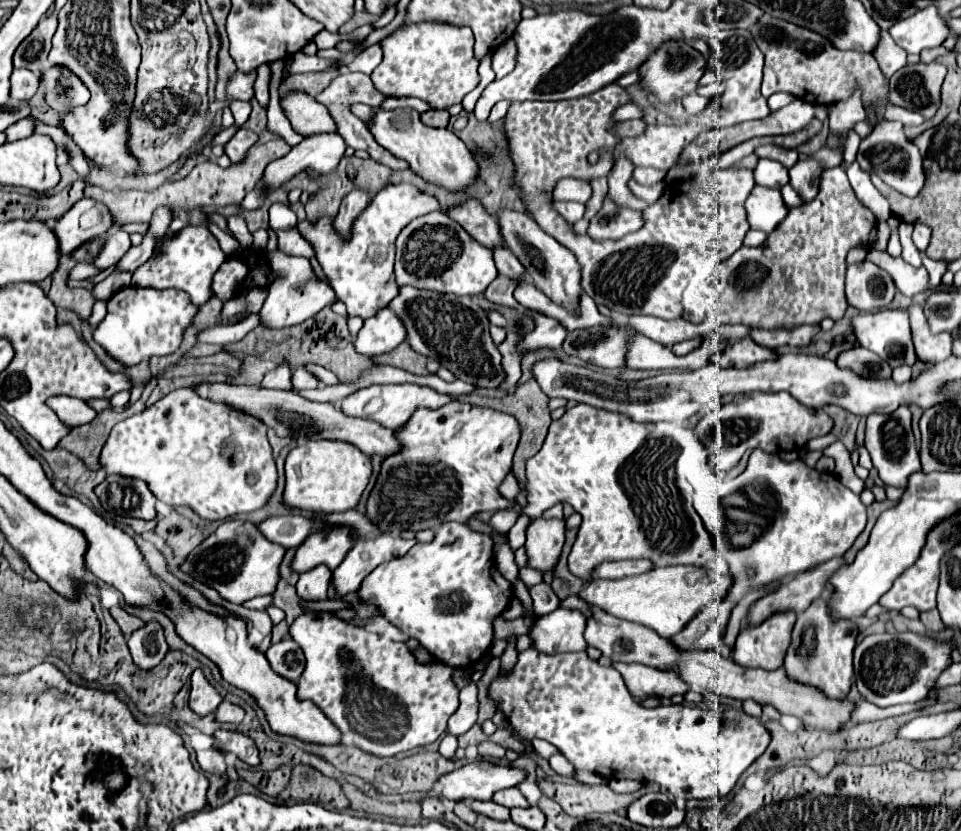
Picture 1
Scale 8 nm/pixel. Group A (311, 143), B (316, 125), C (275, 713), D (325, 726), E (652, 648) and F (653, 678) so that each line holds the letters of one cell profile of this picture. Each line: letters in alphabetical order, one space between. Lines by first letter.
A
B
C D
E
F

